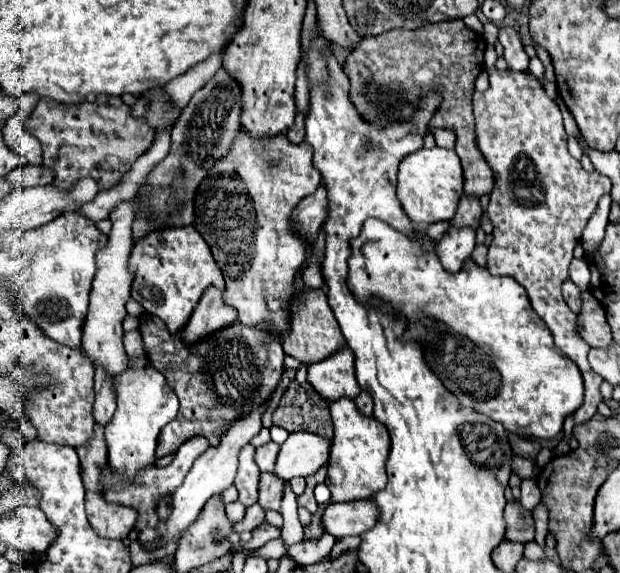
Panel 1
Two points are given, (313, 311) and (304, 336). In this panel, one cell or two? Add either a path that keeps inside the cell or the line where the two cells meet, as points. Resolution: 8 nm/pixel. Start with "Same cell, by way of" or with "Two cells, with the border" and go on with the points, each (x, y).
Same cell, by way of (304, 322)

